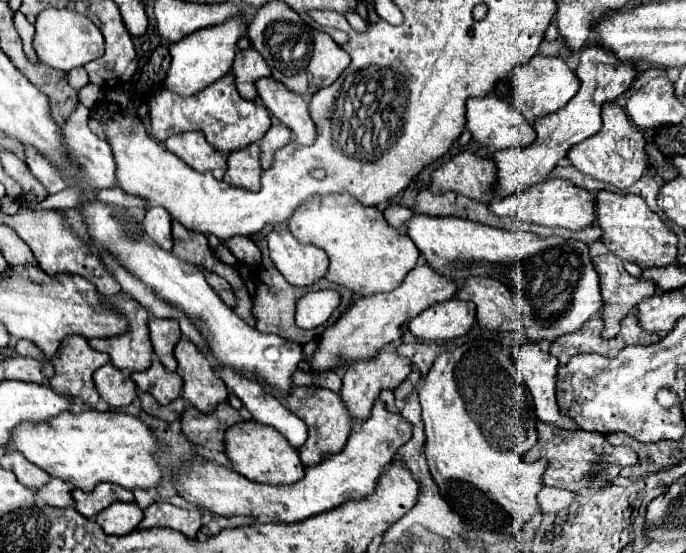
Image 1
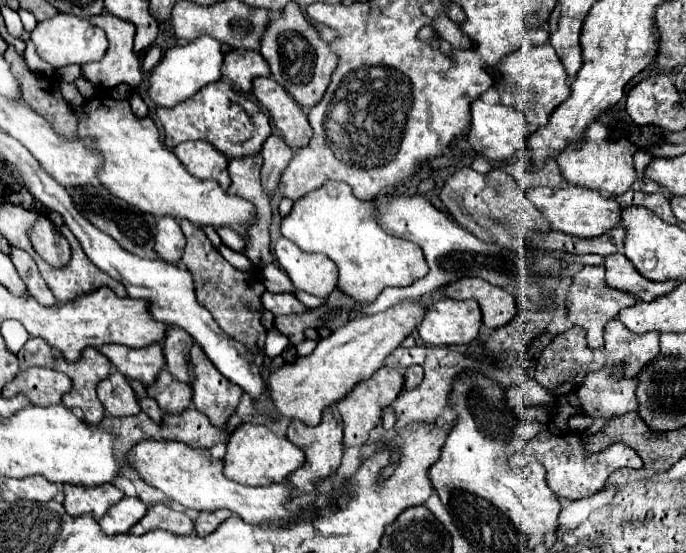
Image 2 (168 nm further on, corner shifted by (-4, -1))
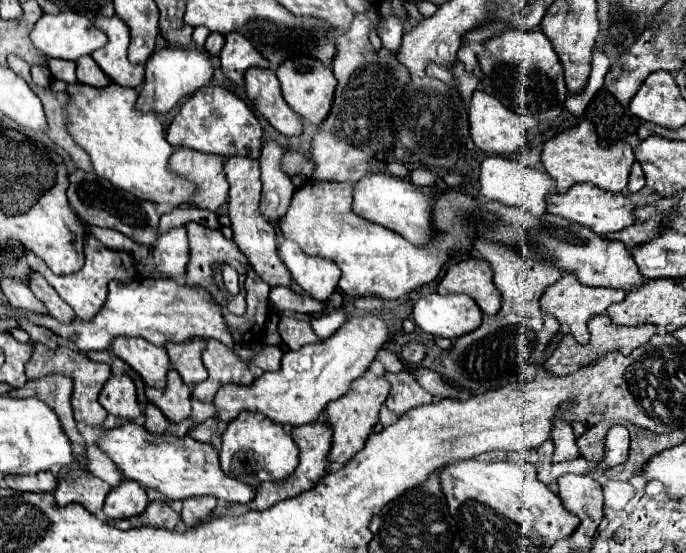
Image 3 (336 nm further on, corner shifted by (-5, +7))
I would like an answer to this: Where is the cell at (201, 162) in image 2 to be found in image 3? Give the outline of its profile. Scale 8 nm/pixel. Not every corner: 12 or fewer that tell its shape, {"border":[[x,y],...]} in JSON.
{"border":[[188,148],[168,160],[196,186],[188,206],[216,212],[228,198],[222,156]]}

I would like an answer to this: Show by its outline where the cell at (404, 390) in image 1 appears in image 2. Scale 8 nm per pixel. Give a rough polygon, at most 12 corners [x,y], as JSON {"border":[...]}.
{"border":[[407,368],[405,390],[417,388],[423,380],[423,368]]}

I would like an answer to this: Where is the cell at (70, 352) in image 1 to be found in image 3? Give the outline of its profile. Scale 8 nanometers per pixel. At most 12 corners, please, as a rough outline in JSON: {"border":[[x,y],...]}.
{"border":[[36,346],[26,380],[64,374],[74,382],[74,418],[100,426],[100,406],[110,366],[68,346]]}

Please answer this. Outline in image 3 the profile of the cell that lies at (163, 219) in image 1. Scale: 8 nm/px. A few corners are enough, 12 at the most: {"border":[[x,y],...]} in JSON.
{"border":[[184,228],[160,234],[152,260],[160,276],[182,276],[190,260]]}

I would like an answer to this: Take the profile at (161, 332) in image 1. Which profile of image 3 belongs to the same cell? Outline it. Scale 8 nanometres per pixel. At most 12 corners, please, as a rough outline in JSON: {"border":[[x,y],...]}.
{"border":[[204,340],[166,344],[172,368],[186,384],[208,378]]}

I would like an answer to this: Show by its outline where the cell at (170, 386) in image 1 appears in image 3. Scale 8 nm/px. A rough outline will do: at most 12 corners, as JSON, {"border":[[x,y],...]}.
{"border":[[176,370],[162,390],[146,388],[170,422],[190,416],[190,388]]}

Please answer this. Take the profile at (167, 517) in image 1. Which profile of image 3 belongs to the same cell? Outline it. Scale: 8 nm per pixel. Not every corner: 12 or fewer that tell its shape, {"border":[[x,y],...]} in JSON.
{"border":[[154,500],[148,508],[128,520],[106,520],[128,530],[152,526],[174,530],[180,514],[166,502]]}

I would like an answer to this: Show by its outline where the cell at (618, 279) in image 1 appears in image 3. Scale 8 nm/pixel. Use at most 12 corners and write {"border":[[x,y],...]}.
{"border":[[564,274],[540,306],[580,344],[588,318],[624,300],[624,290],[588,288]]}

